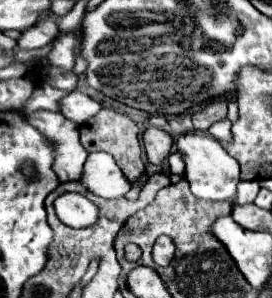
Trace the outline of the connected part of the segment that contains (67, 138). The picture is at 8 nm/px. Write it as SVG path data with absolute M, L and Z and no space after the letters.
M34 112L28 116L28 122L38 128L46 140L54 144L54 172L60 180L76 180L82 174L82 164L88 152L78 140L78 126L64 116L52 112Z

